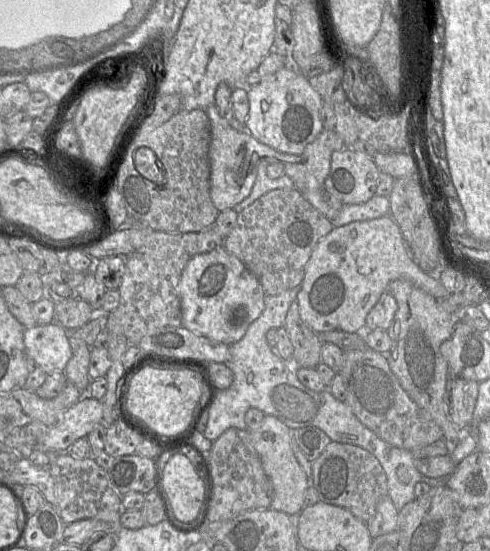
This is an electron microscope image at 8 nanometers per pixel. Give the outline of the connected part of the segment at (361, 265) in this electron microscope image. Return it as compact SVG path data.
M391 215L334 227L318 241L311 252L305 268L305 277L297 294L299 314L315 333L332 330L356 333L361 327L366 327L368 313L388 289L389 283L397 279L411 282L434 298L443 298L451 294L440 280L424 272L413 260L401 230Z

